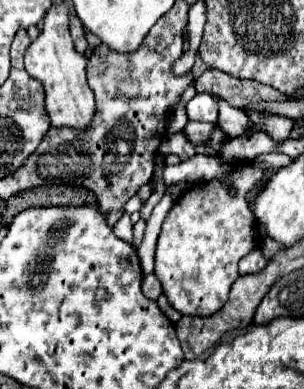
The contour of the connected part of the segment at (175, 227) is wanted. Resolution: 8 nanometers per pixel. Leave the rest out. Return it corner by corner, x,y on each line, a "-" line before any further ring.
252,161
234,167
232,181
238,187
238,195
230,195
228,189
218,181
208,181
192,187
180,201
170,209
162,223
162,231
156,245
156,269
154,275
162,283
164,295
168,297
168,303
180,313
180,315
194,315
194,317
208,317
216,313
226,301
232,283
238,279
238,261
250,253
258,243
254,241
254,217
250,211
250,205
246,201
246,193
270,171
256,169

